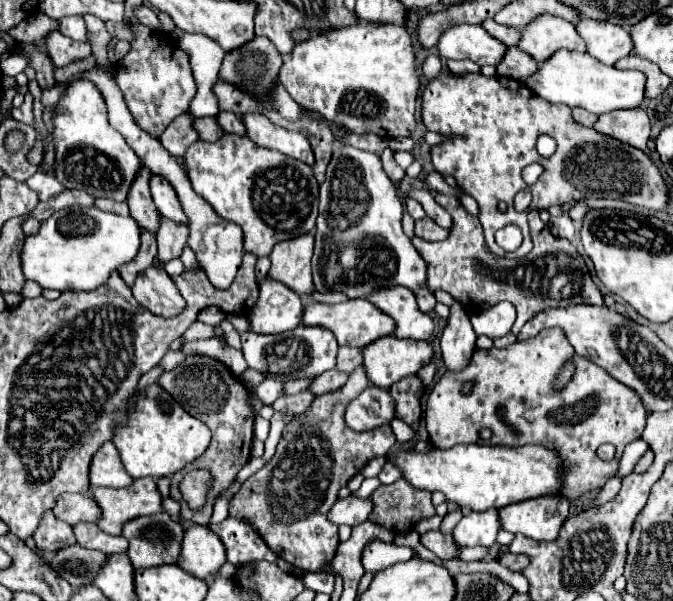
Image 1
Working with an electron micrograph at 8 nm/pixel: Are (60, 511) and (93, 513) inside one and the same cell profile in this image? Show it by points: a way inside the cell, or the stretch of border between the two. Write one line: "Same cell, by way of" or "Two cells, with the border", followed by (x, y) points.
Same cell, by way of (75, 510)

